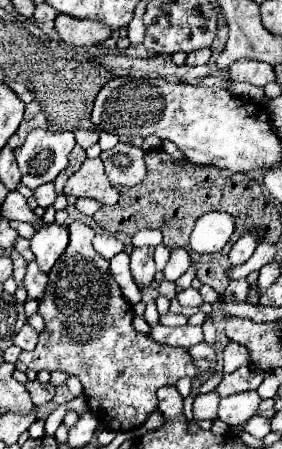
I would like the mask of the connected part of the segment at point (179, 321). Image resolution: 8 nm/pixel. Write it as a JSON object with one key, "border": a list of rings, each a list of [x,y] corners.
{"border":[[[172,312],[162,314],[162,316],[158,318],[158,324],[162,324],[162,326],[184,326],[186,322],[188,322],[186,316],[182,316],[182,314],[172,314]]]}

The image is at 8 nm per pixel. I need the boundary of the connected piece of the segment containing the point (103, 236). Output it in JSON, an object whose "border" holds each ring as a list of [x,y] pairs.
{"border":[[[98,232],[98,234],[94,236],[94,240],[92,240],[92,246],[94,246],[94,250],[96,250],[102,258],[106,258],[106,260],[110,260],[114,254],[118,254],[118,252],[124,250],[124,244],[122,244],[116,236],[106,234],[106,232]]]}

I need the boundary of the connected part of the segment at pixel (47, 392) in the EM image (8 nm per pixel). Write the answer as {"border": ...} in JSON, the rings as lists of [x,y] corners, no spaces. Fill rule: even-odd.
{"border":[[[34,380],[34,382],[26,382],[24,386],[26,386],[26,390],[30,392],[34,406],[40,406],[40,404],[52,400],[52,398],[54,398],[54,392],[56,392],[56,386],[52,386],[50,382],[48,382],[48,384],[42,384],[42,382]]]}

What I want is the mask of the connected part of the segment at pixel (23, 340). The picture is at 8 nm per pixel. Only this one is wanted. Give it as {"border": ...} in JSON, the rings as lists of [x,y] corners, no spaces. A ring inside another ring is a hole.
{"border":[[[26,322],[24,326],[22,326],[22,330],[14,336],[14,344],[16,346],[20,346],[22,350],[32,350],[34,346],[36,346],[36,342],[38,342],[38,332]]]}

